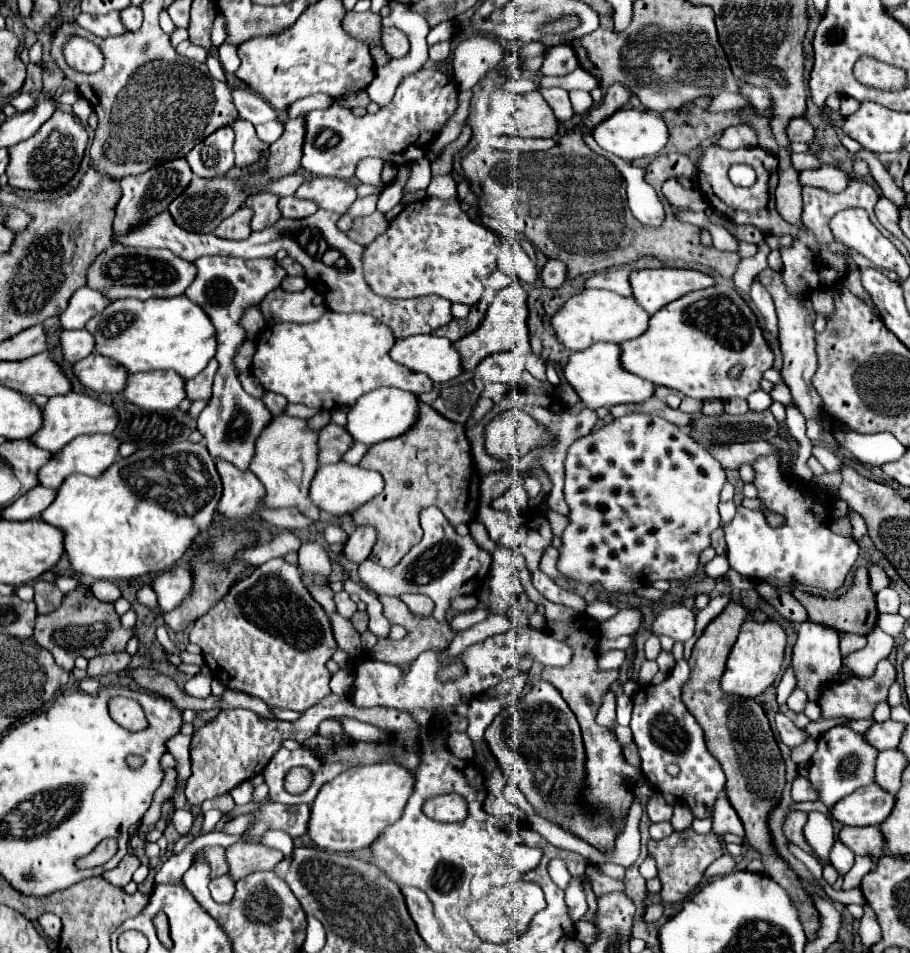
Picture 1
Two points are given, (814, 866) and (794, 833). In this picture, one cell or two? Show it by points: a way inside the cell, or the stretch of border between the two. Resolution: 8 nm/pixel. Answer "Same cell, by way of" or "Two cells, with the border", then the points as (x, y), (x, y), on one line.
Two cells, with the border (788, 842), (793, 842), (795, 845), (798, 845), (800, 848), (803, 848), (809, 855), (811, 855), (811, 857), (817, 858)

